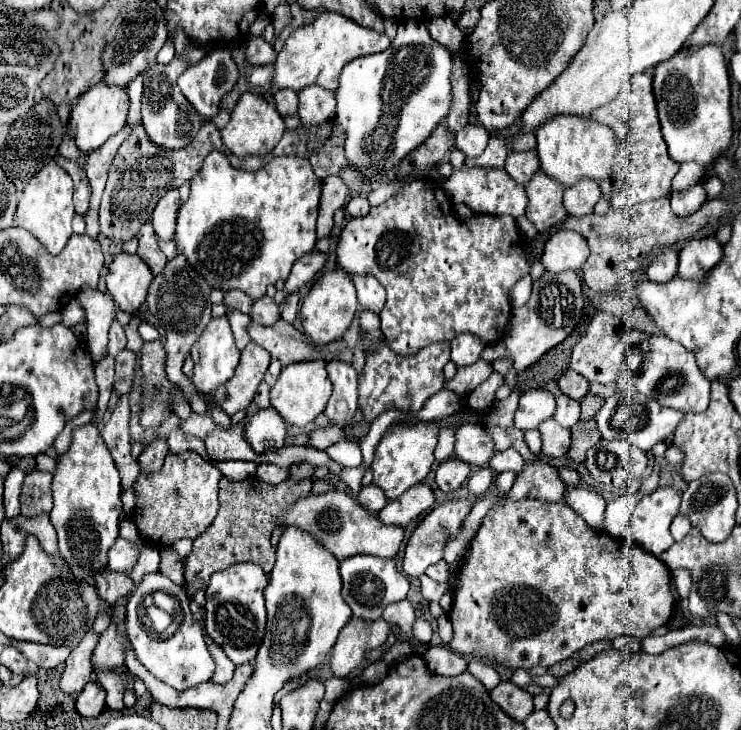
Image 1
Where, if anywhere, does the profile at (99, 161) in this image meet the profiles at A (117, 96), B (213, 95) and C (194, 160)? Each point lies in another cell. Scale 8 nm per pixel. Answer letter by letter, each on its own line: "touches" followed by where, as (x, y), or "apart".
A: touches (107, 141)
B: apart
C: touches (107, 178)

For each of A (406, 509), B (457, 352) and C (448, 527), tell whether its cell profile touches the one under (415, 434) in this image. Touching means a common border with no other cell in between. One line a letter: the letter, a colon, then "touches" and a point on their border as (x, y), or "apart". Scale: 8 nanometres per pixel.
A: touches (404, 491)
B: apart
C: apart

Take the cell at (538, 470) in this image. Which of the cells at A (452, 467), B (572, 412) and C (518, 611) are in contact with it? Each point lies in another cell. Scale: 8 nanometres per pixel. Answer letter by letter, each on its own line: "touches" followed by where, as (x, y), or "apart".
A: apart
B: apart
C: touches (533, 497)

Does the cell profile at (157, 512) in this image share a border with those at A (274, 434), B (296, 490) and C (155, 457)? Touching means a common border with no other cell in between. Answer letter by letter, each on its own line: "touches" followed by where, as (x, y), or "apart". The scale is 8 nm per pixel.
A: apart
B: touches (216, 514)
C: touches (157, 471)

